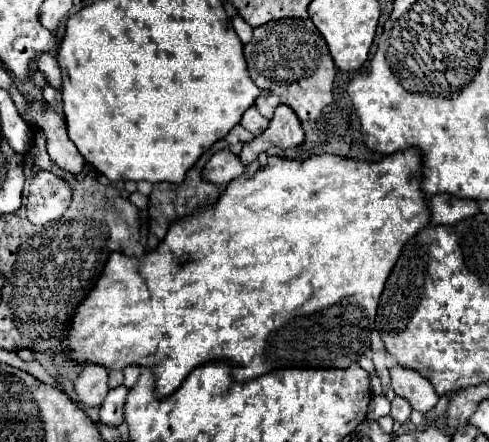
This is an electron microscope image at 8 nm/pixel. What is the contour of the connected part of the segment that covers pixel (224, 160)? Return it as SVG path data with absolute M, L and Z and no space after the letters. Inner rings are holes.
M222 150L222 152L216 152L208 160L202 176L204 176L204 180L208 180L208 182L224 188L232 178L238 178L242 174L254 176L258 168L260 168L258 160L254 160L252 164L242 164L242 160L236 154L228 152L228 150Z

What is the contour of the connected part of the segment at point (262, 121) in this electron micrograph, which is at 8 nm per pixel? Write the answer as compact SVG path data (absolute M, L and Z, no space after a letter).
M252 106L252 108L248 108L248 110L244 112L240 124L242 124L246 130L250 130L254 136L258 136L258 134L262 134L262 132L268 128L270 122Z

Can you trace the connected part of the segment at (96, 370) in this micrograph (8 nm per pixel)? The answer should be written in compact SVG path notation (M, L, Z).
M94 364L82 368L80 376L74 382L74 390L82 404L90 408L100 406L110 390L108 388L108 370L102 366L94 366Z

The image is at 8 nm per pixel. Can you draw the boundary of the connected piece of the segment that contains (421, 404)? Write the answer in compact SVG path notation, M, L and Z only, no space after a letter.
M394 364L390 368L390 380L392 380L392 390L398 396L406 398L414 410L426 414L436 406L438 394L434 386L426 378L422 378L422 374L418 374L416 370Z

